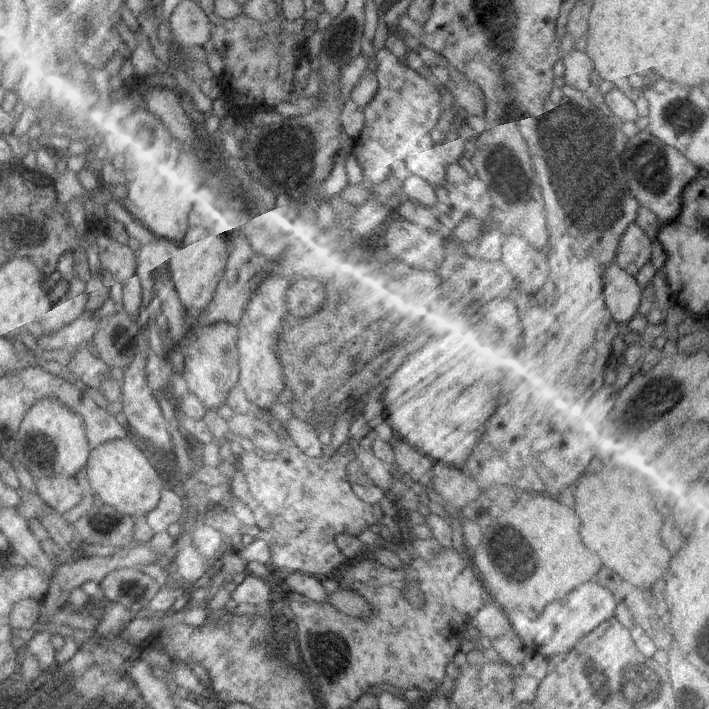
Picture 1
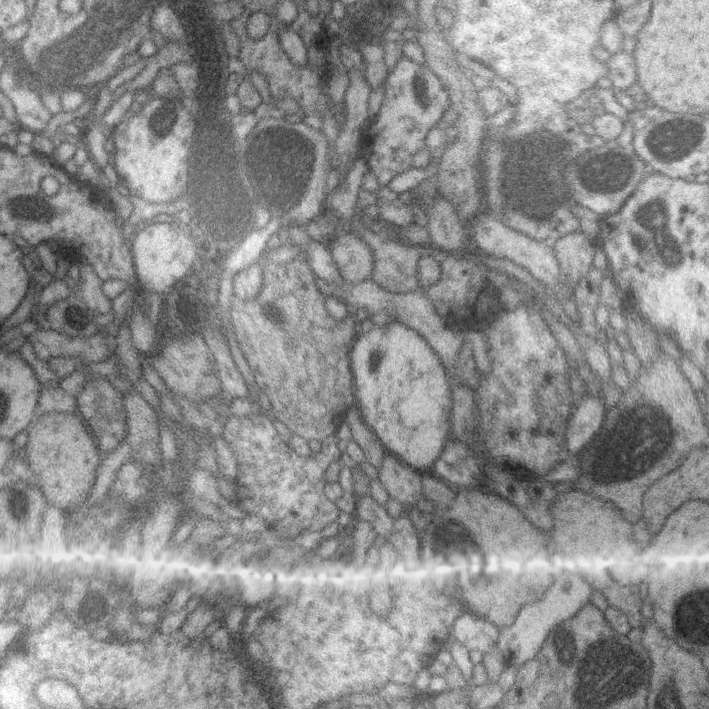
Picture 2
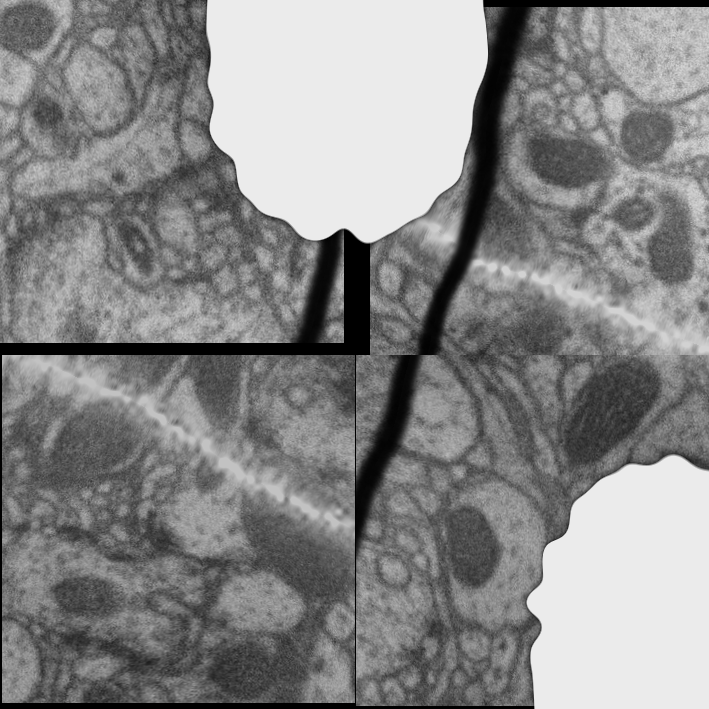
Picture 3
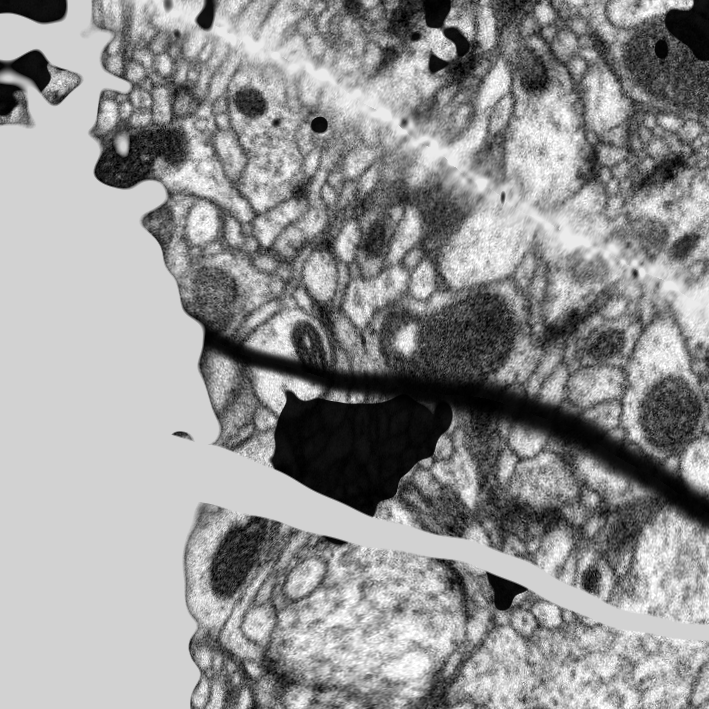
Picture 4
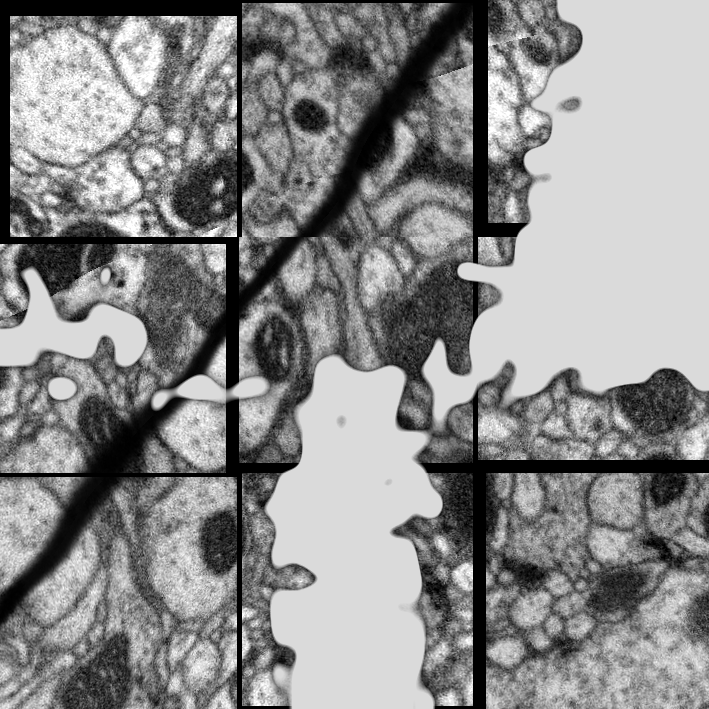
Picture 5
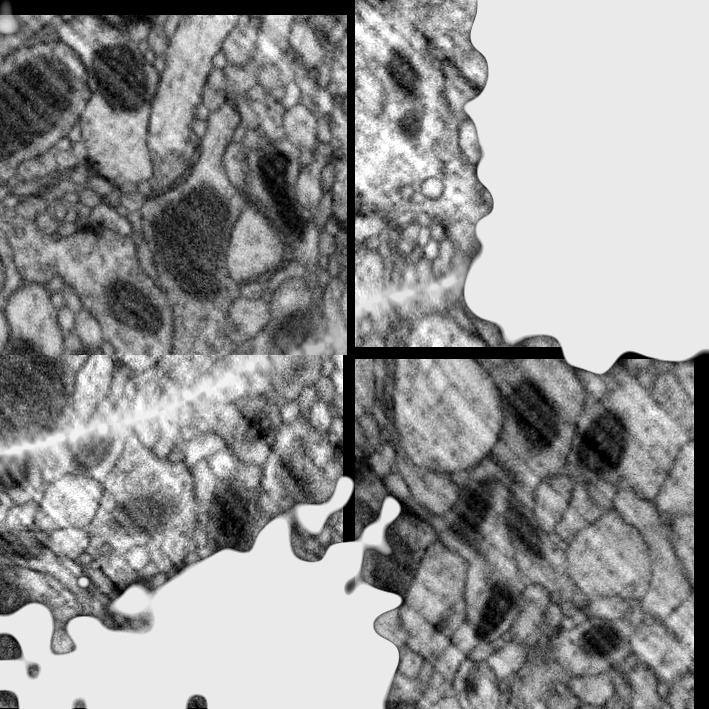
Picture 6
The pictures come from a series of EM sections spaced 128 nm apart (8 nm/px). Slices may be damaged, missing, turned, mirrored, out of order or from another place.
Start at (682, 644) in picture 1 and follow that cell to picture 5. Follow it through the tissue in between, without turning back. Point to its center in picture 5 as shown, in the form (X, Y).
(20, 548)

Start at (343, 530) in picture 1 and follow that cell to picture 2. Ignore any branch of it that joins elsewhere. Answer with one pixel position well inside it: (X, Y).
(291, 491)

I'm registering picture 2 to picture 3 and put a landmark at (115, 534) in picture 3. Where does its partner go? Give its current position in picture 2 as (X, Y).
(80, 159)

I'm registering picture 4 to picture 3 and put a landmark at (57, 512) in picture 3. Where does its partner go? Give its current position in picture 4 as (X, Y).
(692, 133)

